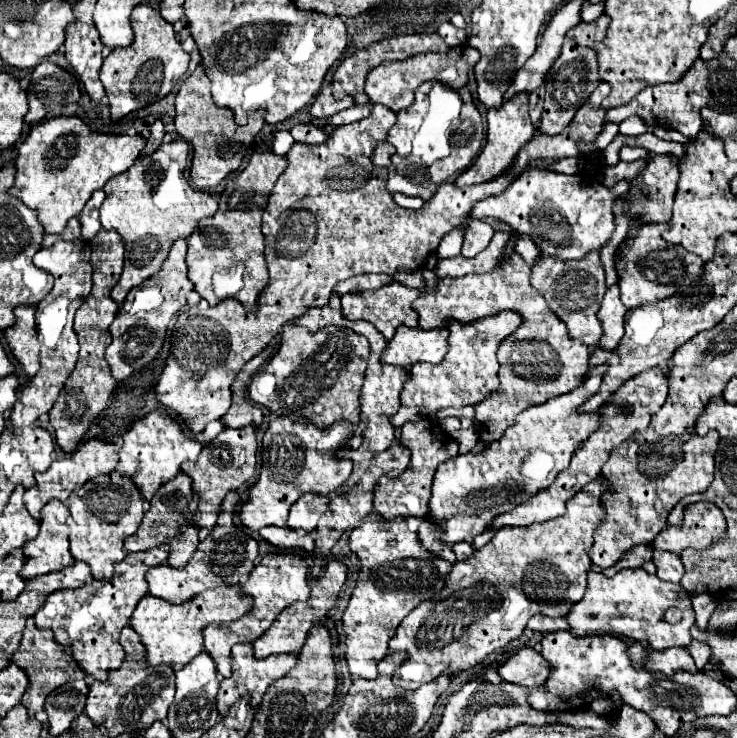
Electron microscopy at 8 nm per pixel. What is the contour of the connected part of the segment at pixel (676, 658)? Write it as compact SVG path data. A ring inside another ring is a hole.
M632 644L628 650L632 660L638 660L644 664L646 670L650 672L662 672L662 674L676 674L678 670L698 670L694 666L694 660L686 648L668 648L662 652L656 650L646 650L640 644Z

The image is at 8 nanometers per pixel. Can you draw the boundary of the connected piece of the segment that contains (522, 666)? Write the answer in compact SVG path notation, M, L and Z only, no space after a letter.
M522 648L514 656L510 656L508 662L498 666L498 674L500 678L504 678L504 682L532 688L532 686L540 686L546 682L548 664L532 648Z

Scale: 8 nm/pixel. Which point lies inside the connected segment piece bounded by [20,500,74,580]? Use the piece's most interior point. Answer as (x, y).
(48, 552)

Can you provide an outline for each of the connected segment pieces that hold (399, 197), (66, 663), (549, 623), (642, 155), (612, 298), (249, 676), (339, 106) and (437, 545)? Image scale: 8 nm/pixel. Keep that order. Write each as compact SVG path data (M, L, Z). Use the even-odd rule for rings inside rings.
M400 192L393 193L392 198L394 198L394 202L396 202L398 206L402 206L402 208L422 208L422 204L424 204L424 200L420 200L420 198L410 198L410 196L404 196L404 194Z
M34 618L26 620L26 628L24 628L24 634L22 634L22 640L20 640L20 646L18 646L16 654L12 654L12 662L16 666L20 666L28 674L30 686L28 686L28 692L24 692L24 696L22 696L22 704L28 708L28 712L32 716L36 712L44 710L46 696L52 690L56 690L58 686L64 686L64 682L70 682L70 680L76 680L76 678L84 678L84 672L72 660L70 650L64 648L64 646L58 646L54 642L52 630L40 630L40 628L36 628Z
M536 614L536 618L530 618L528 628L536 632L556 632L556 630L568 630L568 624L564 618L544 618Z
M624 146L620 150L620 160L624 162L634 162L634 160L648 160L652 158L652 154L646 148L638 148L638 146Z
M612 286L606 290L604 302L600 306L598 318L602 322L604 328L604 336L600 340L600 346L604 350L616 350L620 338L624 336L624 316L626 316L628 308L624 308L624 304L620 302L620 290L618 286Z
M252 644L232 646L230 658L232 658L232 676L242 678L252 708L260 706L266 688L274 680L286 676L296 666L296 654L278 654L268 656L264 660L256 660L252 656Z
M330 86L322 88L322 92L316 96L314 104L312 104L312 116L314 118L328 118L328 116L334 116L338 114L340 110L346 110L354 104L354 100L348 96L348 98L342 98L342 100L336 100L332 96L332 90Z
M424 520L416 534L418 534L420 542L424 542L420 546L424 546L428 552L436 554L438 558L444 558L446 562L452 562L452 564L456 562L456 556L454 556L452 548L440 540L440 528L436 524L432 524L430 520Z

